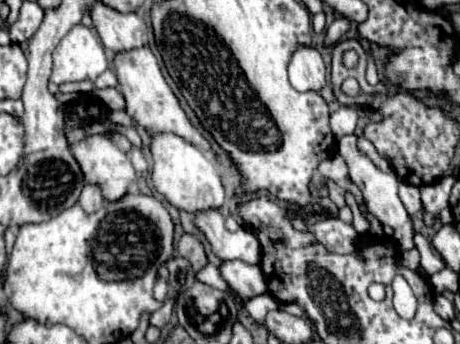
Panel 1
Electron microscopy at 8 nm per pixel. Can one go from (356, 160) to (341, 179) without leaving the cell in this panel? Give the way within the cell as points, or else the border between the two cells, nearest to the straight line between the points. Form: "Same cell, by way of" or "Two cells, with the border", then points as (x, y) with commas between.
Two cells, with the border (336, 154), (339, 154), (345, 160), (349, 170), (348, 176), (361, 190), (367, 211)

